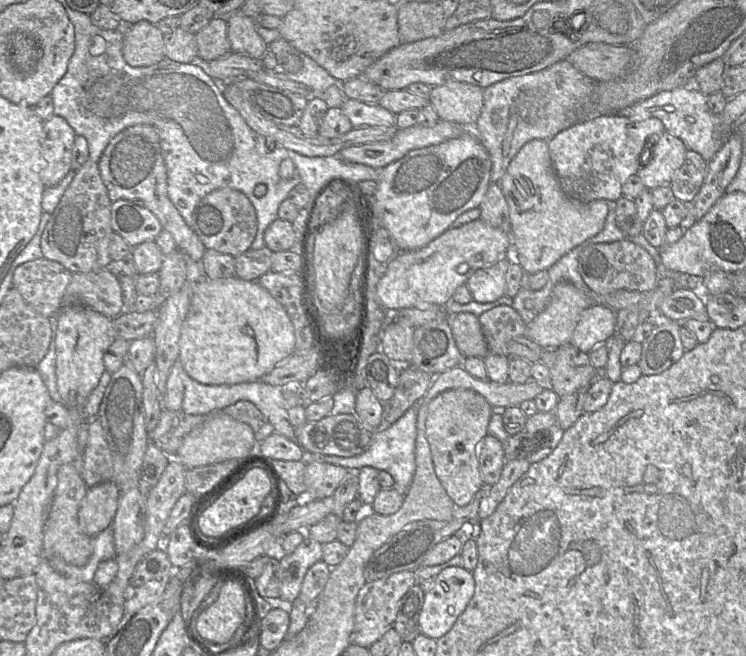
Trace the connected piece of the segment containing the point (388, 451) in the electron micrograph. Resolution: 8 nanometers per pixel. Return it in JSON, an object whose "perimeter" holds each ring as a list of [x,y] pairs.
{"perimeter":[[[417,406],[411,407],[400,419],[390,425],[383,425],[373,433],[369,448],[360,455],[354,457],[330,456],[309,452],[303,449],[303,457],[300,461],[305,464],[310,462],[325,462],[344,467],[350,471],[359,471],[370,466],[379,471],[388,472],[395,480],[395,488],[400,492],[406,492],[412,483],[416,470],[415,441],[417,436]]]}

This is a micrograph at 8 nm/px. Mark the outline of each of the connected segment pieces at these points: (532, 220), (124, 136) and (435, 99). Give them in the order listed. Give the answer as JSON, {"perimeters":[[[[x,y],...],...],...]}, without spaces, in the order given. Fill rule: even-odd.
{"perimeters":[[[[542,139],[531,140],[519,150],[500,179],[499,186],[509,209],[512,256],[528,274],[548,270],[573,248],[601,232],[607,219],[610,203],[615,203],[605,200],[582,202],[568,197],[563,192],[553,169],[548,141]]],[[[137,124],[119,132],[103,151],[98,166],[111,202],[120,199],[140,202],[158,218],[162,228],[171,233],[177,249],[195,261],[202,260],[206,250],[204,244],[168,197],[167,172],[159,135],[152,125]]],[[[448,80],[441,86],[432,87],[429,101],[442,121],[458,124],[465,128],[475,125],[483,106],[483,89],[465,82]]]]}

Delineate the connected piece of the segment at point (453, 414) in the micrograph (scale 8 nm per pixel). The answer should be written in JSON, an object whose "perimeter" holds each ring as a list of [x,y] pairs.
{"perimeter":[[[451,389],[451,390],[444,391],[441,394],[437,395],[430,402],[428,406],[427,417],[425,420],[425,429],[426,429],[426,437],[427,437],[431,454],[432,454],[434,470],[442,486],[445,488],[448,496],[451,498],[451,500],[457,507],[464,507],[468,505],[474,497],[480,496],[480,494],[482,493],[482,488],[484,486],[484,483],[483,483],[482,476],[480,473],[480,468],[479,468],[478,448],[482,439],[487,435],[487,428],[488,428],[488,424],[489,424],[492,413],[493,413],[493,408],[485,399],[485,397],[483,397],[481,394],[471,389]]]}

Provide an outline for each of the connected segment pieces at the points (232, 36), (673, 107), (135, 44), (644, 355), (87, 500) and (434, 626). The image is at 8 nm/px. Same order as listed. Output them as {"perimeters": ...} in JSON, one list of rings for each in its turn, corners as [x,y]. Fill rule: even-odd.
{"perimeters":[[[[237,11],[226,18],[227,37],[233,53],[261,60],[268,45],[256,31],[254,20]]],[[[684,85],[670,91],[659,92],[617,114],[633,121],[658,118],[662,121],[665,131],[680,138],[689,150],[699,153],[708,163],[722,148],[728,135],[721,130],[721,115],[710,112],[707,97],[693,85]]],[[[139,21],[123,26],[122,54],[132,67],[148,67],[165,58],[164,34],[156,24]]],[[[656,314],[651,320],[655,328],[642,343],[641,357],[638,362],[641,374],[657,375],[676,363],[686,352],[680,339],[681,323]]],[[[112,481],[88,488],[78,510],[78,524],[82,533],[94,537],[112,525],[117,512],[120,491]]],[[[452,566],[442,570],[436,576],[432,588],[425,593],[419,616],[420,633],[435,640],[448,633],[466,609],[474,595],[474,590],[475,581],[472,572],[463,566]]]]}

